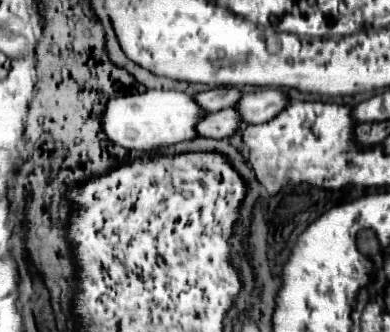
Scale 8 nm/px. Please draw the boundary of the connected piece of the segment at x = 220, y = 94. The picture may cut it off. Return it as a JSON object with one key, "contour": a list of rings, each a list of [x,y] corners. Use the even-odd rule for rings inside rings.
{"contour":[[[219,86],[219,88],[213,88],[213,90],[207,90],[207,92],[199,92],[195,96],[195,100],[207,110],[207,112],[219,112],[219,110],[225,110],[225,108],[235,108],[239,104],[239,98],[243,96],[243,92],[239,92],[239,88],[231,86]]]}

